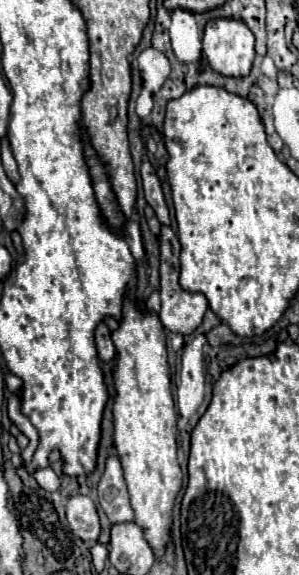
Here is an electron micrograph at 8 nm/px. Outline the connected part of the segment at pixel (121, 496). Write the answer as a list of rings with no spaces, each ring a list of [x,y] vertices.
[[[111,455],[105,463],[105,473],[99,481],[99,503],[111,523],[125,523],[133,519],[133,507],[129,503],[121,461],[115,455]]]

